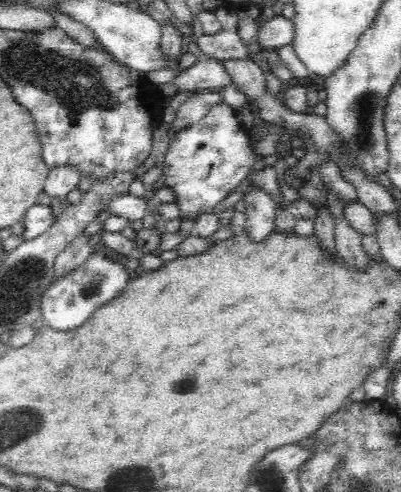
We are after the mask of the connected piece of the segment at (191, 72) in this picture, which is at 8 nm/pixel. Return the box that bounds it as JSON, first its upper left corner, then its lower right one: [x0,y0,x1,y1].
[176,59,233,92]

